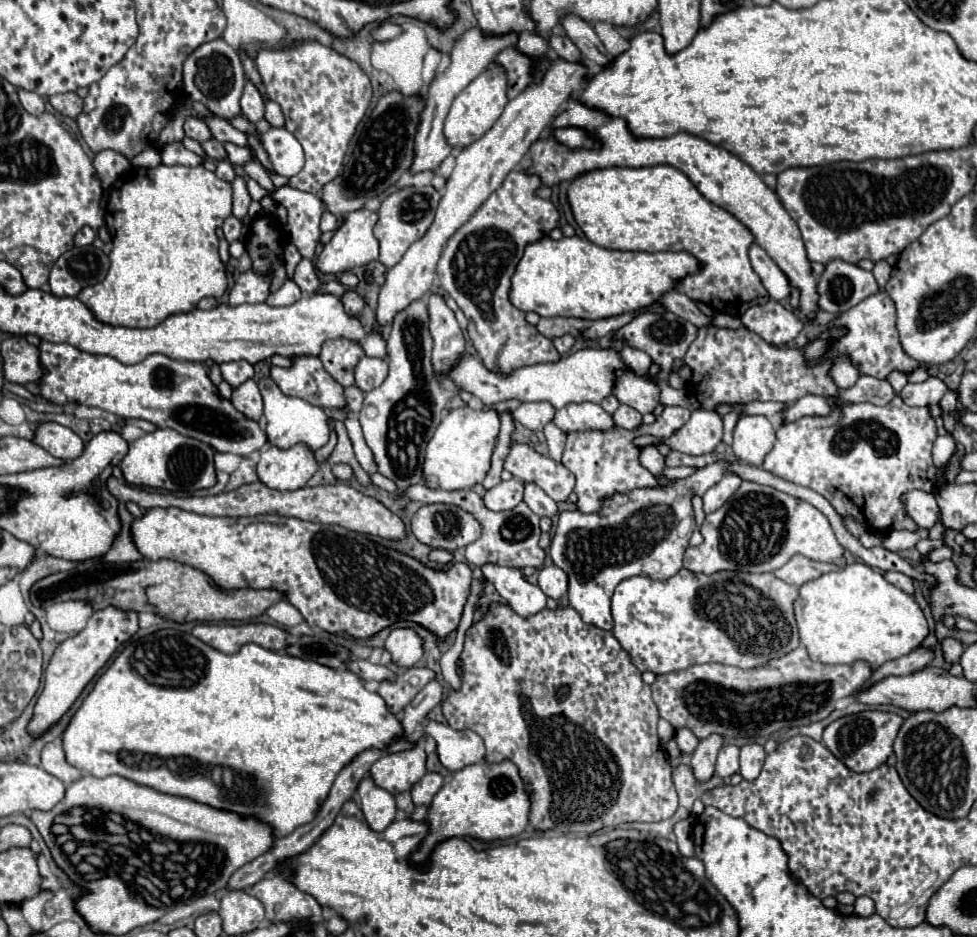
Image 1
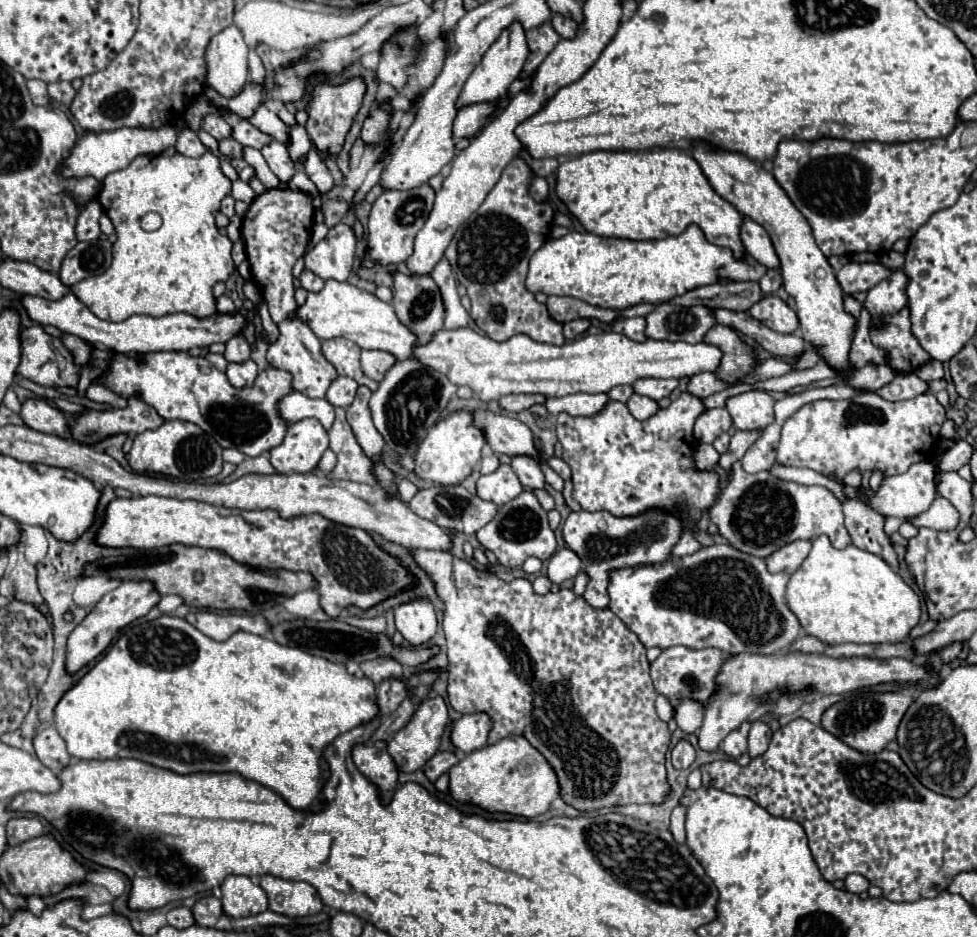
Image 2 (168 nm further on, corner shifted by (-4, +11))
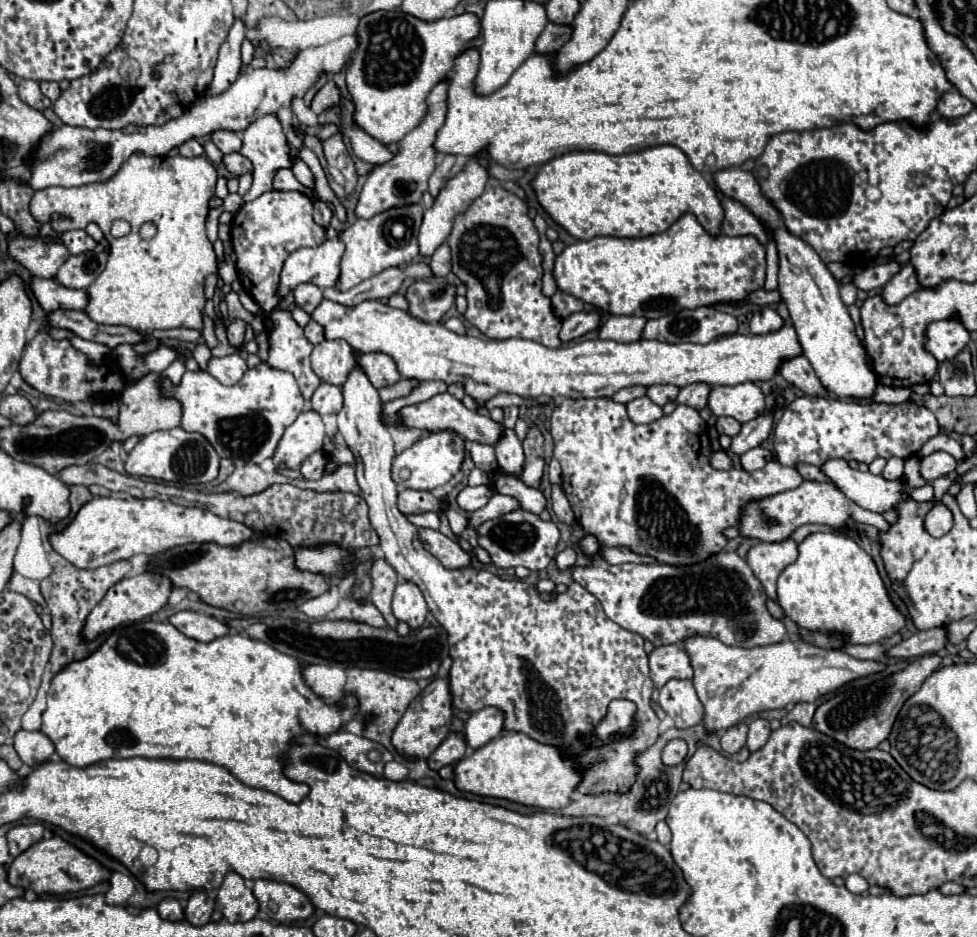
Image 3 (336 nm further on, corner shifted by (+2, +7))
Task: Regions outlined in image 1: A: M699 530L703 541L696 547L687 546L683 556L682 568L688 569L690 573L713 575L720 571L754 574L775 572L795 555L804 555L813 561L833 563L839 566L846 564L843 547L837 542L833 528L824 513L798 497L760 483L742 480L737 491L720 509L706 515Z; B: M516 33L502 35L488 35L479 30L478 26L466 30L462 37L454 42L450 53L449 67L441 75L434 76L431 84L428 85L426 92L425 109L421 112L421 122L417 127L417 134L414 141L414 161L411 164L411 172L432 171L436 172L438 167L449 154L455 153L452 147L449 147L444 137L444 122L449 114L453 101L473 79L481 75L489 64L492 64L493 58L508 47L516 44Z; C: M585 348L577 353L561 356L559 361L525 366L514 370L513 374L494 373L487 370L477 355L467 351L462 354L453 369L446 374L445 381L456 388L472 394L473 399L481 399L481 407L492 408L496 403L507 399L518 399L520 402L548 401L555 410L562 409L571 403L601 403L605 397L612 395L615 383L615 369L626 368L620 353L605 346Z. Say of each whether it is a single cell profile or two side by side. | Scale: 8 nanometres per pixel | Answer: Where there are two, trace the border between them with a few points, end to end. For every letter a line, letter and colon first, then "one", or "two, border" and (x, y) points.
A: one
B: one
C: one

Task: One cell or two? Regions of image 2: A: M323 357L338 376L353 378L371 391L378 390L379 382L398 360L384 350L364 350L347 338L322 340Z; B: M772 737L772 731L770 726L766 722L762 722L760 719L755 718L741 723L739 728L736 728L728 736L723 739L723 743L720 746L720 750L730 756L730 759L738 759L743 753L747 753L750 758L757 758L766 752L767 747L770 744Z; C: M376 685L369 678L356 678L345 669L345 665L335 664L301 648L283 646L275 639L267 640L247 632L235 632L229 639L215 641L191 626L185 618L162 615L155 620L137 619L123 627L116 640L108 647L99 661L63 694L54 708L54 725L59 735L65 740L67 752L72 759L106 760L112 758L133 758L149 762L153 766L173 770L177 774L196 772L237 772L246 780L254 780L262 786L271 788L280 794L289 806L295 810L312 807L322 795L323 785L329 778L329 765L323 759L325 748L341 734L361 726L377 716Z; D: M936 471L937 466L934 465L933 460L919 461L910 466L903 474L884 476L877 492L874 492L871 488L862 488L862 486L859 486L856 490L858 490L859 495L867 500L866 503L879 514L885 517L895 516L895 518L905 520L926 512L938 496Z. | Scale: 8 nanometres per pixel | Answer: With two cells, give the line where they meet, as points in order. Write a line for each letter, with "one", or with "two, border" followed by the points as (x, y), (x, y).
A: two, border (362, 349), (359, 355), (361, 370), (371, 379), (378, 382)
B: two, border (752, 720), (747, 734), (748, 751)
C: one
D: one

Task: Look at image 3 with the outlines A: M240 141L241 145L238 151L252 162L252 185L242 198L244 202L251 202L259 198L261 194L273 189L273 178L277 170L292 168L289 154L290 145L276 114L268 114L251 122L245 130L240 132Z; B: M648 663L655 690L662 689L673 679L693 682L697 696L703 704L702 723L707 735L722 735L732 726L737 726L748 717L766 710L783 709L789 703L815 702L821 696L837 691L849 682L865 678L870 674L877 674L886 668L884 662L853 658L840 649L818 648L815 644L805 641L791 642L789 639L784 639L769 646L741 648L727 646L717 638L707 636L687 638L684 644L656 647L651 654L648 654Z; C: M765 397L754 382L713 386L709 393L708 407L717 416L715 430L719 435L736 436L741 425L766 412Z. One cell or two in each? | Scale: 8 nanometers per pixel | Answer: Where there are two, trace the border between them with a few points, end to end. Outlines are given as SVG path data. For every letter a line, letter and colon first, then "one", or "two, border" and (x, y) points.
A: one
B: two, border (683, 644), (690, 657), (690, 664), (693, 670), (692, 680)
C: two, border (717, 417), (719, 415), (734, 417), (741, 424)

